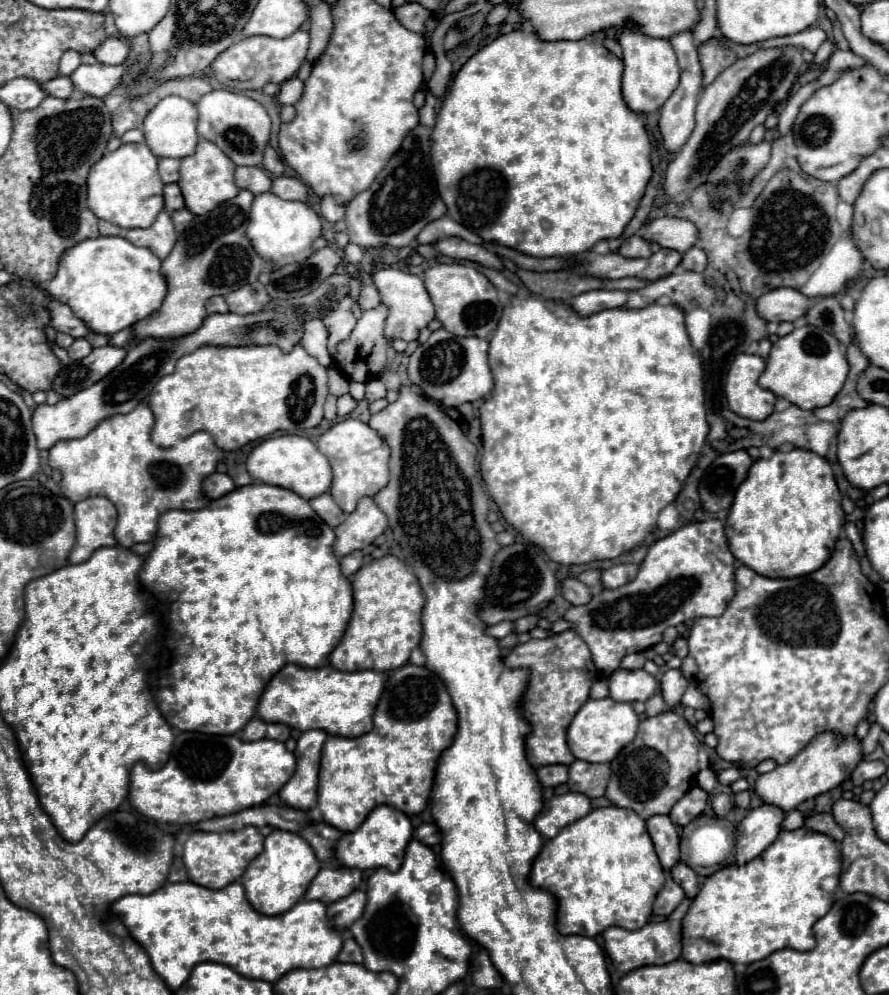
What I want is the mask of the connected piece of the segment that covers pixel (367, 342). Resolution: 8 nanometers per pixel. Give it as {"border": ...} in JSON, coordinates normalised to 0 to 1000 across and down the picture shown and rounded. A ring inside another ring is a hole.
{"border":[[[429,304],[417,312],[408,312],[406,320],[402,320],[399,330],[395,332],[393,340],[379,346],[379,354],[372,358],[377,368],[384,372],[386,378],[395,384],[415,384],[426,380],[435,370],[435,354],[440,350],[440,342],[433,340],[433,320],[435,320],[435,308]]]}

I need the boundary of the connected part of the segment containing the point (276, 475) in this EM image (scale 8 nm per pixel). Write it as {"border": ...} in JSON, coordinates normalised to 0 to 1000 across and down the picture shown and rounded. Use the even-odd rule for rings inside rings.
{"border":[[[321,436],[321,438],[300,440],[282,452],[276,466],[278,466],[278,474],[282,476],[282,480],[296,486],[330,492],[332,496],[339,496],[339,501],[343,503],[354,501],[357,496],[366,496],[372,488],[370,462],[357,452],[357,448],[348,440],[341,440],[341,438]]]}

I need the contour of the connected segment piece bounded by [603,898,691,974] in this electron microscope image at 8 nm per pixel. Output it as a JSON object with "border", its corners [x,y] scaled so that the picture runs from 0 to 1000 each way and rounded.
{"border":[[[771,903],[759,917],[753,921],[753,925],[746,927],[730,927],[726,929],[721,935],[703,935],[696,931],[687,931],[678,937],[678,945],[681,945],[681,955],[685,959],[685,963],[690,965],[690,971],[705,979],[708,975],[721,973],[721,971],[730,971],[730,969],[748,969],[748,967],[757,967],[766,961],[766,925],[773,919],[777,905]]]}

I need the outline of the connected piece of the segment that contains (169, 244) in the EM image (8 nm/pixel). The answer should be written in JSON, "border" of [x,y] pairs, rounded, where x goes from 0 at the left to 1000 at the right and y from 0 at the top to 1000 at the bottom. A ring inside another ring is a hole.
{"border":[[[186,211],[177,217],[177,221],[168,229],[150,229],[150,231],[143,231],[138,237],[152,247],[172,251],[181,261],[192,253],[199,241],[199,233],[195,229],[192,217]]]}

